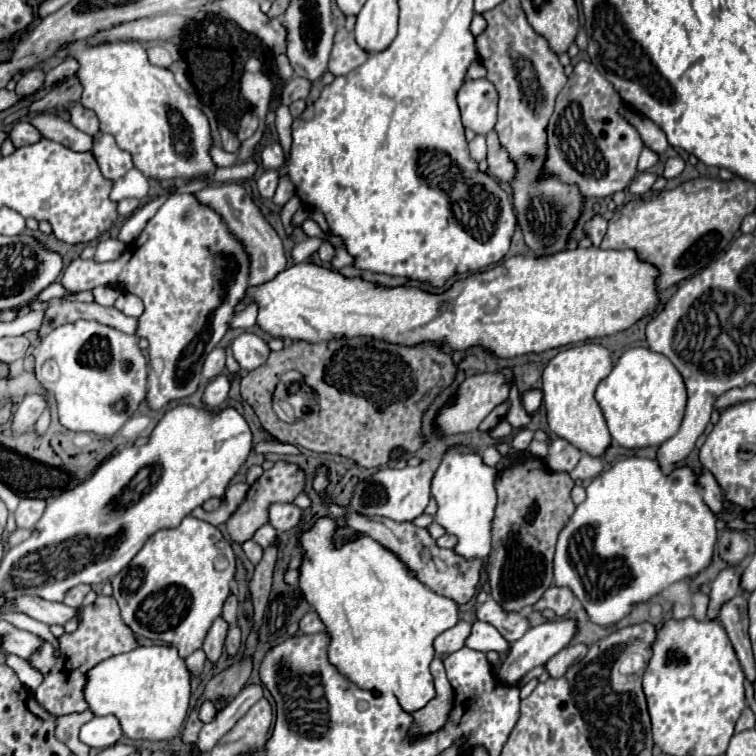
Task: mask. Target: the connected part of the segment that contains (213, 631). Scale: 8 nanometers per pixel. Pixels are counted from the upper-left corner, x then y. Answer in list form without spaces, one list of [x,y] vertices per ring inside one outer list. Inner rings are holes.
[[[216,618],[216,622],[212,624],[212,628],[208,630],[208,636],[206,636],[206,640],[204,640],[202,650],[206,652],[206,656],[208,656],[210,662],[218,662],[218,658],[222,656],[226,630],[228,630],[228,624],[226,624],[222,618]]]

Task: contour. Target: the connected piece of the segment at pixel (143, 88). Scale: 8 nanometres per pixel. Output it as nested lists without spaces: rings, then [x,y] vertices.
[[[74,42],[66,48],[66,56],[80,62],[78,78],[84,86],[82,104],[96,112],[100,130],[114,136],[116,144],[130,152],[134,166],[154,180],[210,176],[216,164],[210,156],[212,134],[206,114],[190,104],[188,94],[176,84],[168,68],[148,62],[148,54],[140,42],[112,42],[88,46]]]

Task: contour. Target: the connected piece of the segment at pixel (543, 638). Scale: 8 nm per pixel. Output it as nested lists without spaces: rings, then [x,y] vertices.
[[[558,620],[558,622],[544,622],[540,626],[530,628],[518,642],[514,642],[506,654],[506,658],[502,660],[500,668],[498,668],[498,680],[502,684],[518,684],[534,666],[546,664],[554,654],[558,654],[562,648],[566,648],[570,644],[570,640],[576,634],[576,622],[574,620]]]

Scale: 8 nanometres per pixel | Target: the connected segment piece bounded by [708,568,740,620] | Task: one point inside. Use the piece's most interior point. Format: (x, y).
(727, 585)

